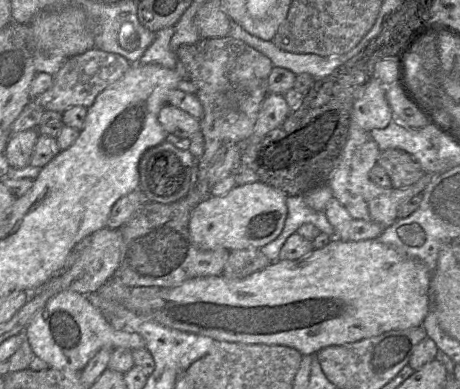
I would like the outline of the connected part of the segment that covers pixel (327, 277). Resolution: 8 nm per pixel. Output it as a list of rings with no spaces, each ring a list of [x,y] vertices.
[[[333,238],[321,249],[314,249],[310,254],[296,260],[276,260],[262,270],[254,272],[243,279],[229,279],[225,276],[208,276],[189,279],[171,288],[134,287],[130,295],[123,302],[123,306],[134,312],[140,318],[154,321],[163,326],[183,332],[199,334],[212,338],[215,341],[238,342],[245,344],[283,345],[294,348],[302,355],[315,355],[328,346],[343,345],[362,339],[378,336],[384,332],[396,329],[408,329],[421,326],[430,311],[430,280],[432,273],[426,265],[416,259],[406,257],[396,249],[378,241],[368,239],[362,241],[345,241]]]

